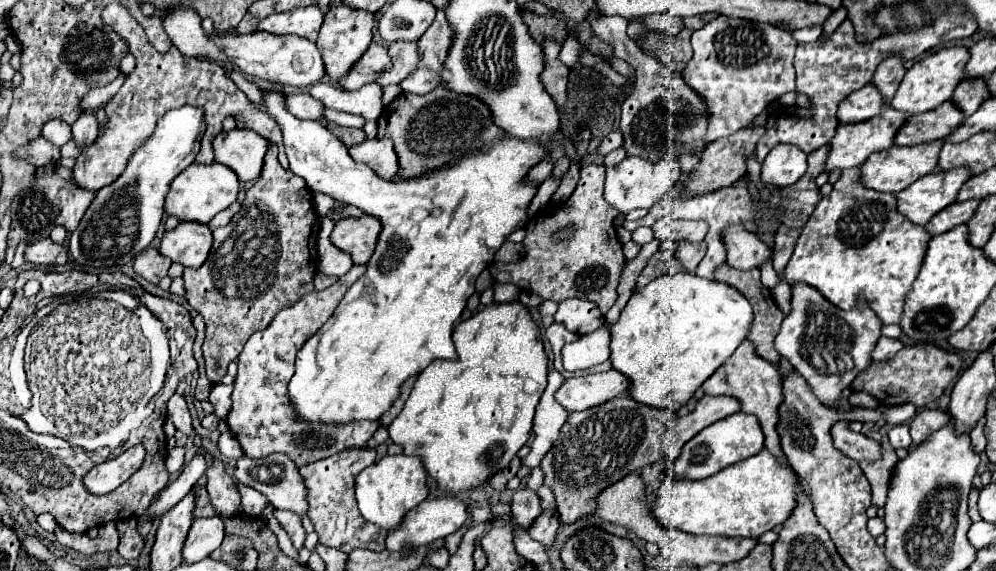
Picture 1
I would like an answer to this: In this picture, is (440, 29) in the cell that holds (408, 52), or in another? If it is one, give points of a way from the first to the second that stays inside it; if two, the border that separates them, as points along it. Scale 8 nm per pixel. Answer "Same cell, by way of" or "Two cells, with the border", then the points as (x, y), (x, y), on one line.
Two cells, with the border (399, 84), (403, 83), (404, 79), (407, 79), (410, 75), (413, 75), (414, 71), (420, 66), (422, 54), (419, 50), (419, 40)

